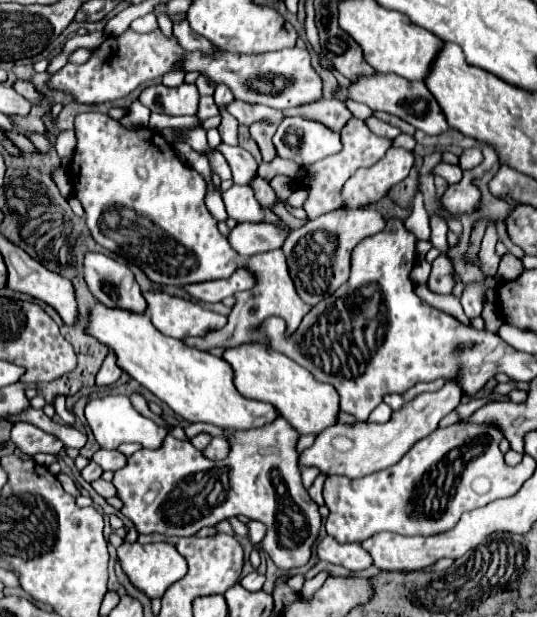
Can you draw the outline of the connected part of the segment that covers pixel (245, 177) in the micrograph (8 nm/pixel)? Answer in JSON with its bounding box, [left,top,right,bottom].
[219,144,257,186]

